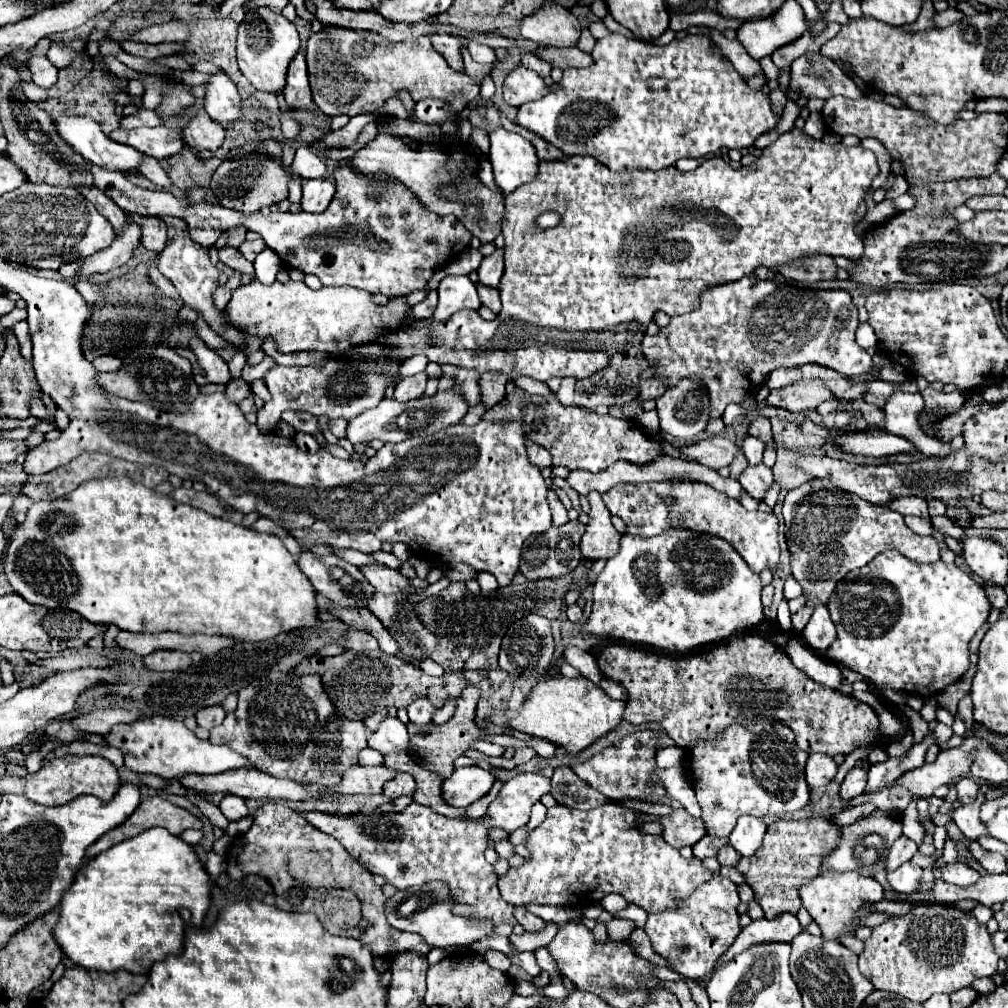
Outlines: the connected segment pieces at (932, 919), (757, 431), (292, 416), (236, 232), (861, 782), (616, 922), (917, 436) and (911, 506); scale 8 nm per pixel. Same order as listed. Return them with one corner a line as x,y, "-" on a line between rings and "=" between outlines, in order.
918,905
908,915
892,917
886,923
874,927
858,965
864,977
868,977
876,989
898,993
910,1001
924,1003
934,993
950,995
962,987
972,985
972,981
978,977
992,977
996,973
998,955
994,953
986,925
978,923
970,913
948,911
946,915
944,905
=
756,419
750,425
750,435
762,439
762,443
768,447
772,443
772,431
770,431
770,421
768,419
=
284,411
282,419
292,425
296,431
304,431
310,435
316,435
322,431
318,425
317,417
304,411
=
232,227
232,229
228,229
228,239
226,239
226,245
240,247
240,243
244,241
244,235
246,235
246,227
=
860,765
854,767
852,771
848,771
848,775
844,777
844,781
840,785
840,797
844,801
850,801
850,799
862,795
864,787
866,787
866,775
868,775
866,769
862,769
=
614,918
610,922
606,923
606,929
608,936
615,941
627,940
635,925
633,922
625,919
=
900,391
894,393
884,407
886,429
888,433
898,433
910,439
918,449
922,449
930,457
944,457
946,447
940,443
932,443
930,437
922,435
922,429
918,427
916,417
922,409
924,409
924,401
920,395
910,395
=
902,497
902,499
890,501
888,507
890,507
892,511
898,511
900,515
928,517
928,503
926,503
926,499
918,499
918,497

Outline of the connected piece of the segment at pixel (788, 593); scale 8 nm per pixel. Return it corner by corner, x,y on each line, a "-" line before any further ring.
788,577
784,583
784,599
790,601
790,599
800,597
800,595
802,595
802,587
798,585
798,581
794,577

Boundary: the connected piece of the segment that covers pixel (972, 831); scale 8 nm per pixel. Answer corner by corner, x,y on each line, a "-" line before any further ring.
978,791
974,803
956,809
952,813
952,819
963,833
970,840
977,840
982,836
989,836
985,824
979,818
980,806
985,801
985,793

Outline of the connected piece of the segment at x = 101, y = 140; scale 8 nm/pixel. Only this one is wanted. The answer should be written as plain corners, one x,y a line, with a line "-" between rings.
58,117
54,121
60,137
64,137
64,141
68,141
86,161
90,161
92,165
98,165
102,169
112,169
116,173
138,173
138,167
142,165
142,153
128,147
128,145
120,145
116,141
112,141
108,135
104,135
98,127
98,123
90,117

